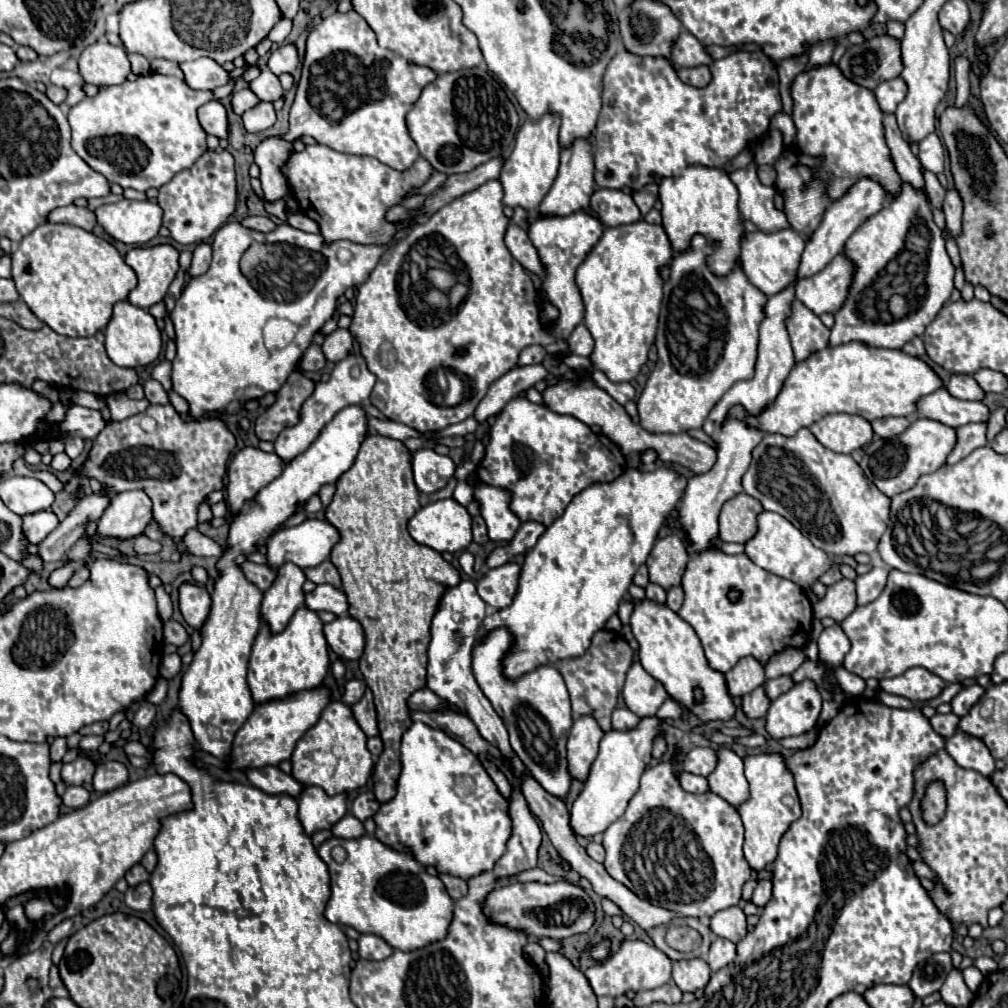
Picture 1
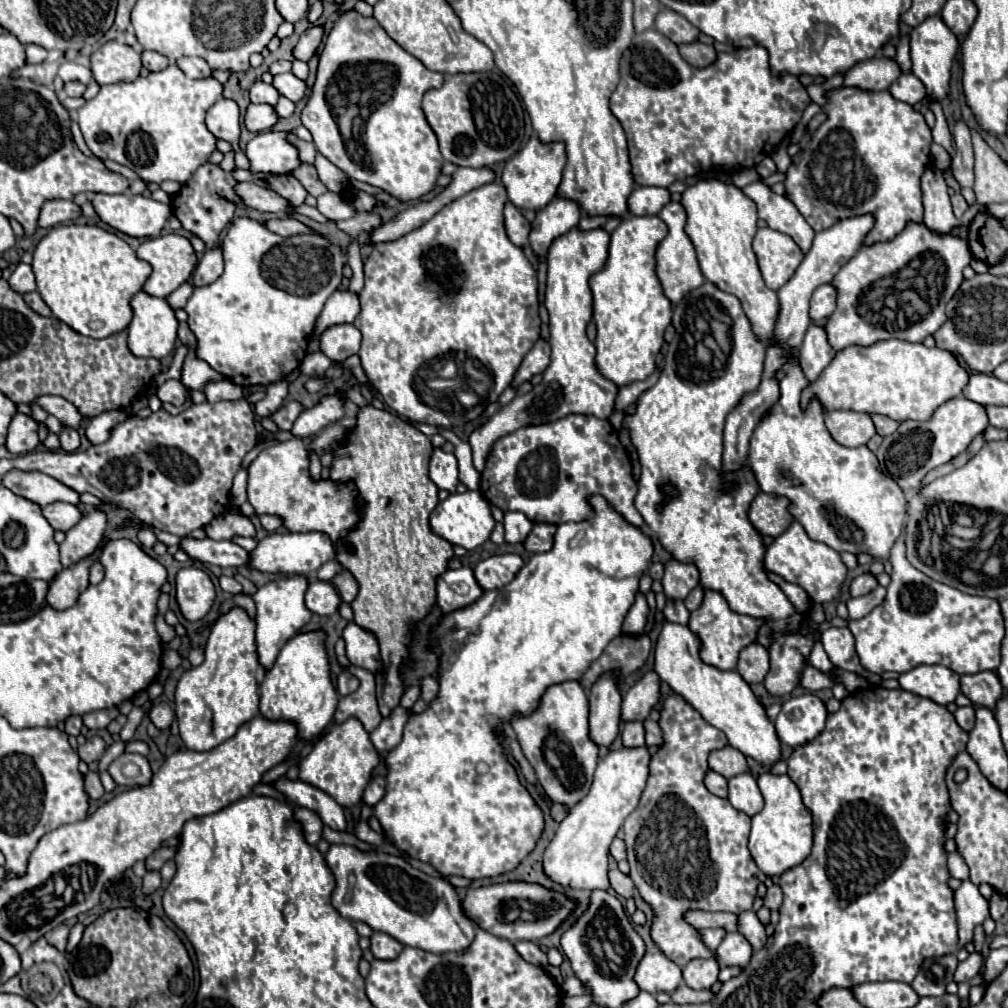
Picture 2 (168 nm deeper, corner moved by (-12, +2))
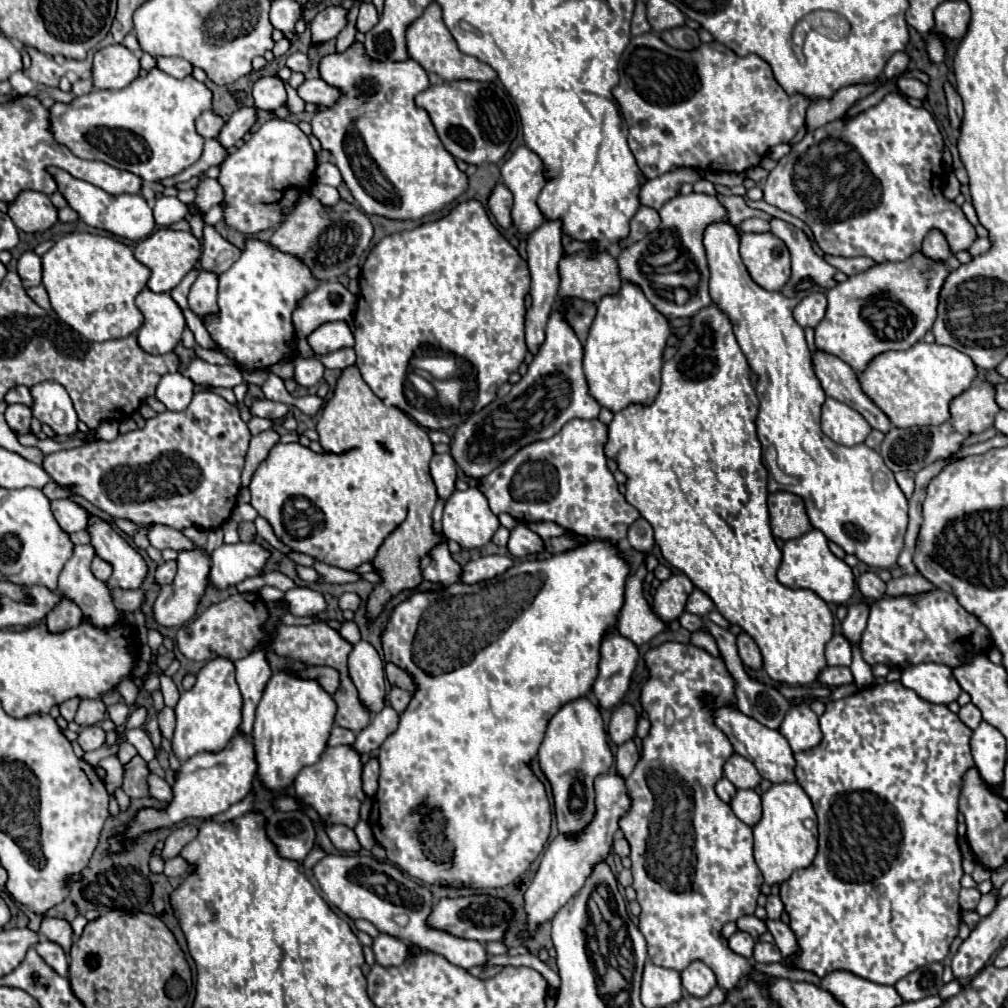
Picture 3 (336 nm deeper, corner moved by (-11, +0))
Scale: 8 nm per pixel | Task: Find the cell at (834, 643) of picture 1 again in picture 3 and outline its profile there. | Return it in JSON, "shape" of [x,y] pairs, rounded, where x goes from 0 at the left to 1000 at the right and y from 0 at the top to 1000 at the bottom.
{"shape":[[[826,630],[818,642],[820,660],[844,660],[844,640],[836,630]]]}

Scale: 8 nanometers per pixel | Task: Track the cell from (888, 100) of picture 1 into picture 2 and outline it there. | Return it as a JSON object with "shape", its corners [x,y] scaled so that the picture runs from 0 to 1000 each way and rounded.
{"shape":[[[895,72],[885,84],[883,84],[883,94],[895,102],[901,104],[909,104],[919,96],[919,88],[915,84],[915,80],[905,74],[905,72]]]}

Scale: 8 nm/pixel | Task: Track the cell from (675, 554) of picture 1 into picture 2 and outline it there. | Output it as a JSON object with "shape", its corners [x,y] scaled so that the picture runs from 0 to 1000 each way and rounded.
{"shape":[[[665,555],[659,559],[657,582],[661,592],[681,594],[681,590],[694,578],[694,568],[688,559],[677,559],[673,555]]]}

